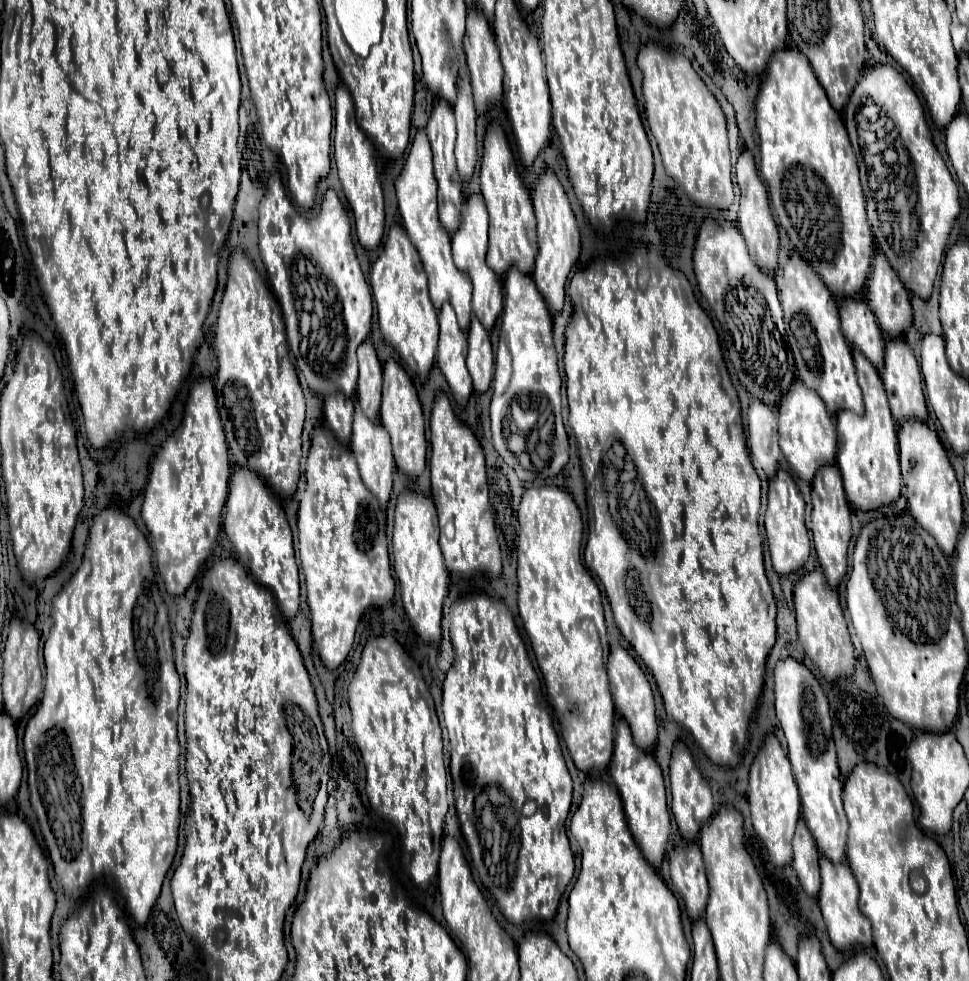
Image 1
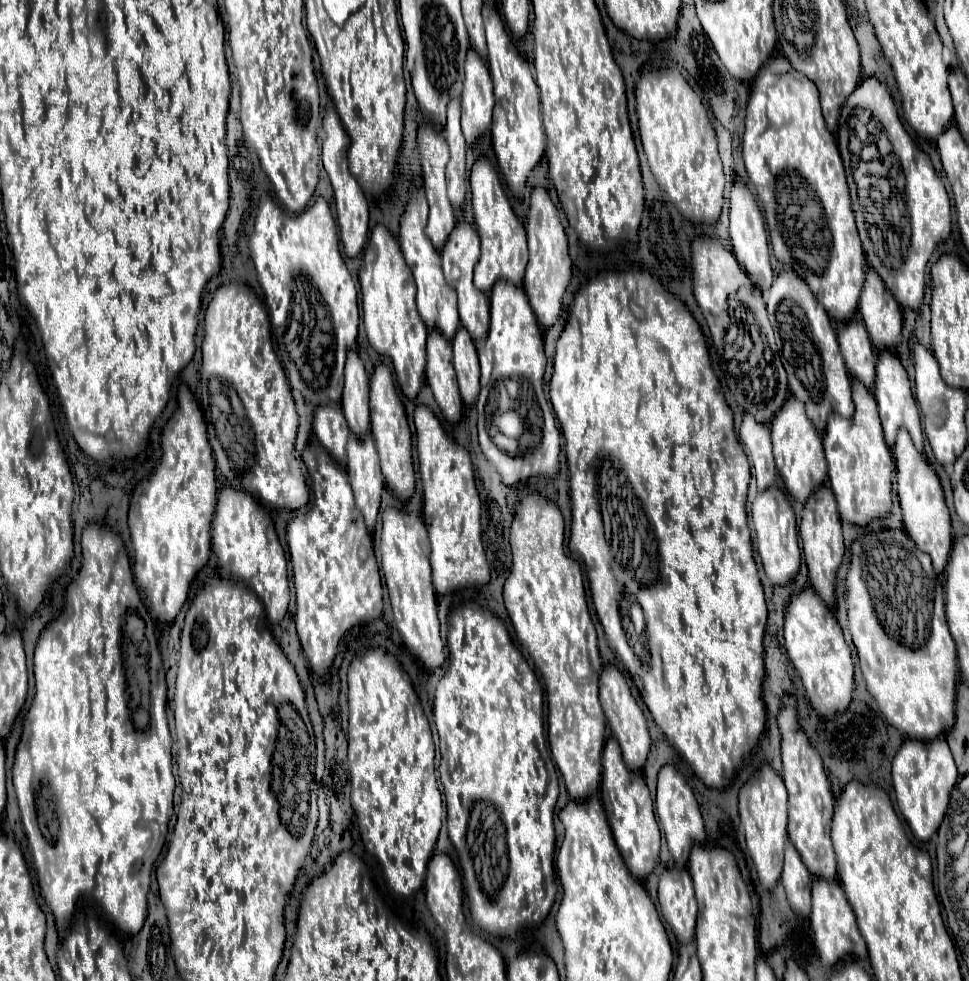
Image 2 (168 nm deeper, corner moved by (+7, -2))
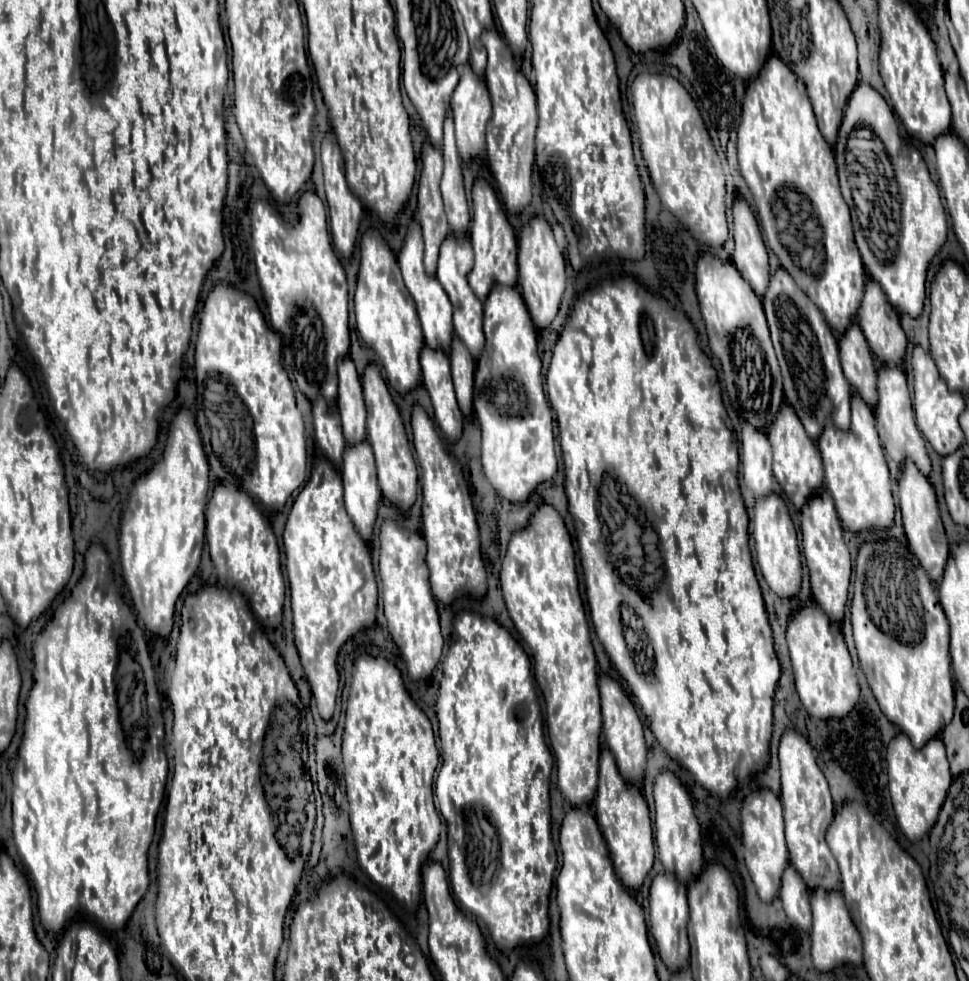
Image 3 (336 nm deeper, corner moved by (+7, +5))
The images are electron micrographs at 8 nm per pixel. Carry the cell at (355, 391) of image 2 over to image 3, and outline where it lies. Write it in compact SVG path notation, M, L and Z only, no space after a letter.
M349 356L339 360L339 414L345 432L345 440L349 444L357 444L357 440L365 440L365 402L363 402L363 386L357 374L357 368Z

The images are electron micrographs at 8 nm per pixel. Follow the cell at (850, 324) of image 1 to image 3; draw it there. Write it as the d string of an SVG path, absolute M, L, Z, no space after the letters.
M851 324L839 338L839 354L845 378L869 406L877 404L877 366L873 352L857 324Z

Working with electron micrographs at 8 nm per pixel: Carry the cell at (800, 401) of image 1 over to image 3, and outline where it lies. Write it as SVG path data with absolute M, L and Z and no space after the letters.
M783 404L781 412L777 412L777 418L773 420L769 428L769 440L773 446L773 474L781 488L785 490L787 498L801 508L805 500L811 496L813 490L817 490L823 484L823 460L821 452L815 446L815 442L807 436L799 416L795 414L791 404Z

